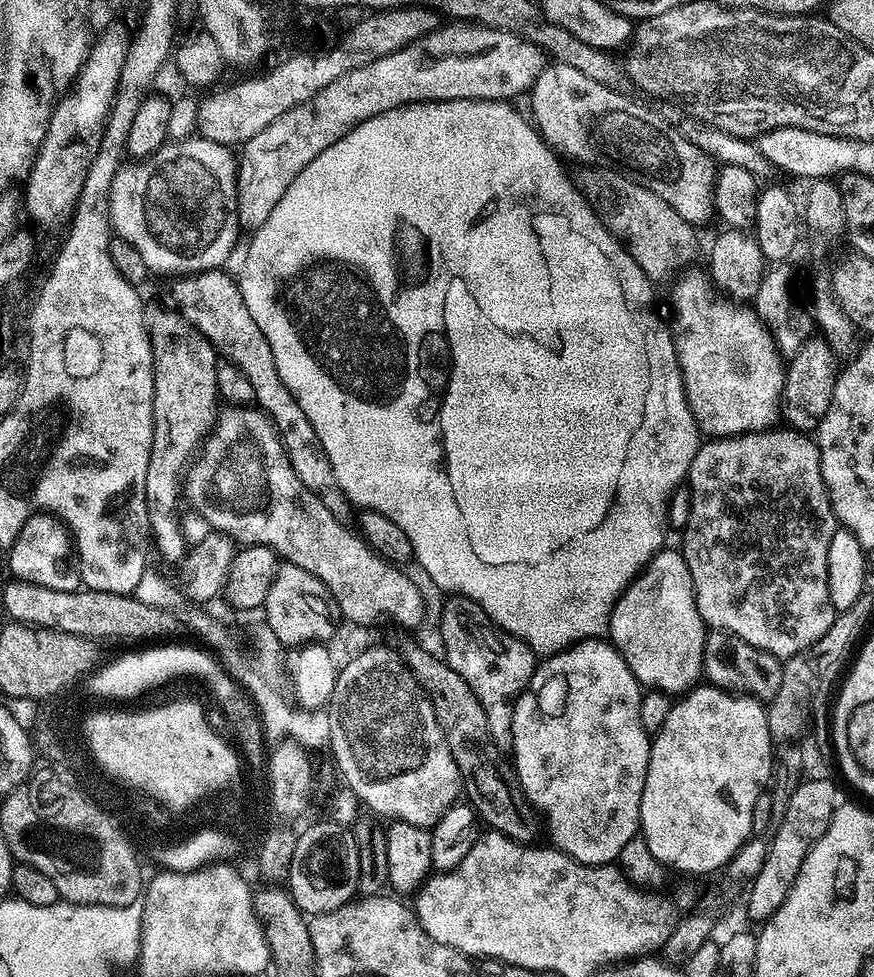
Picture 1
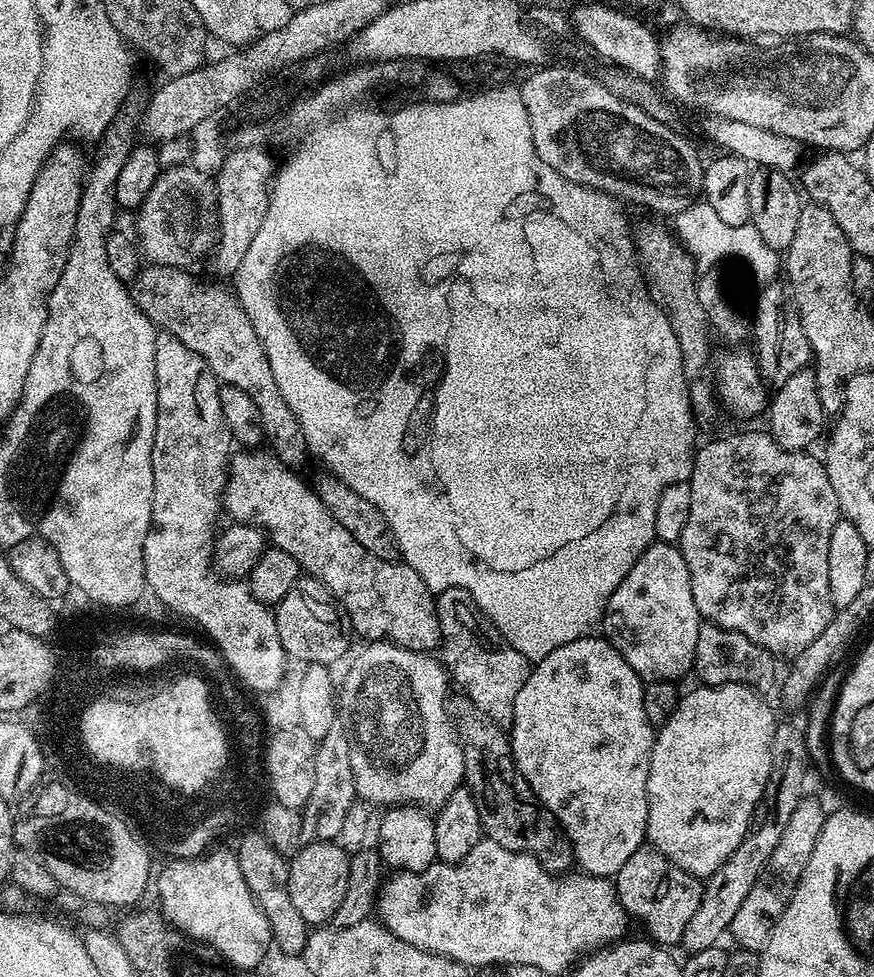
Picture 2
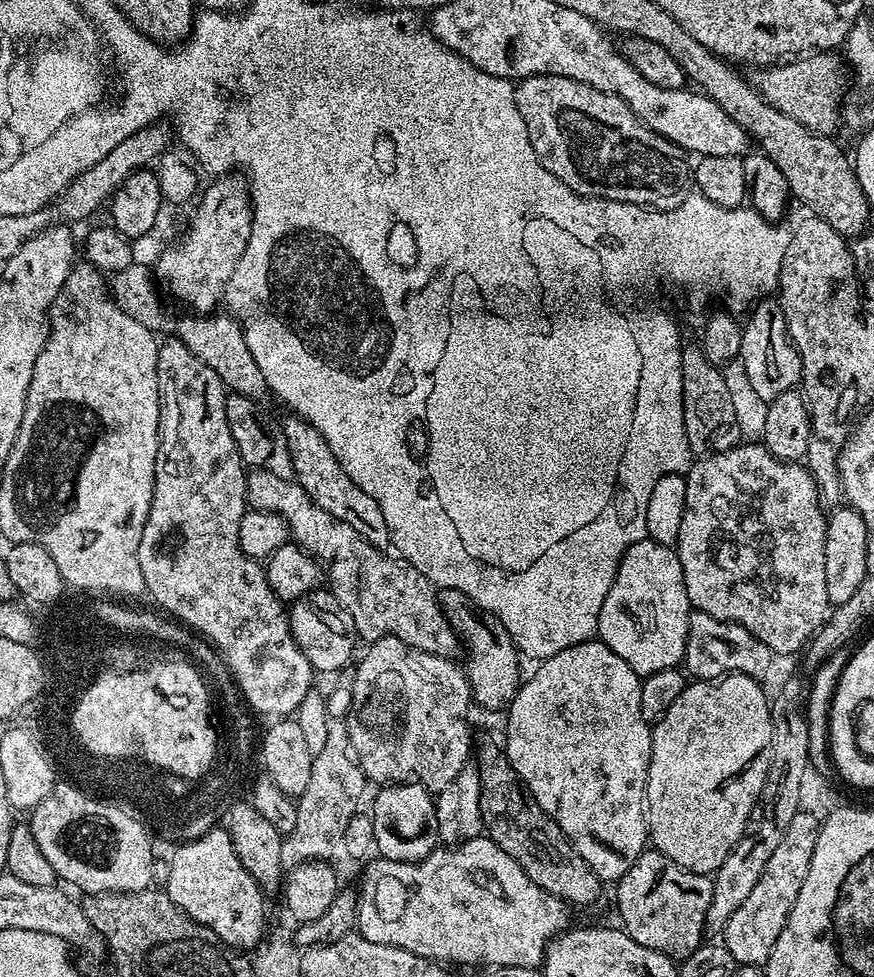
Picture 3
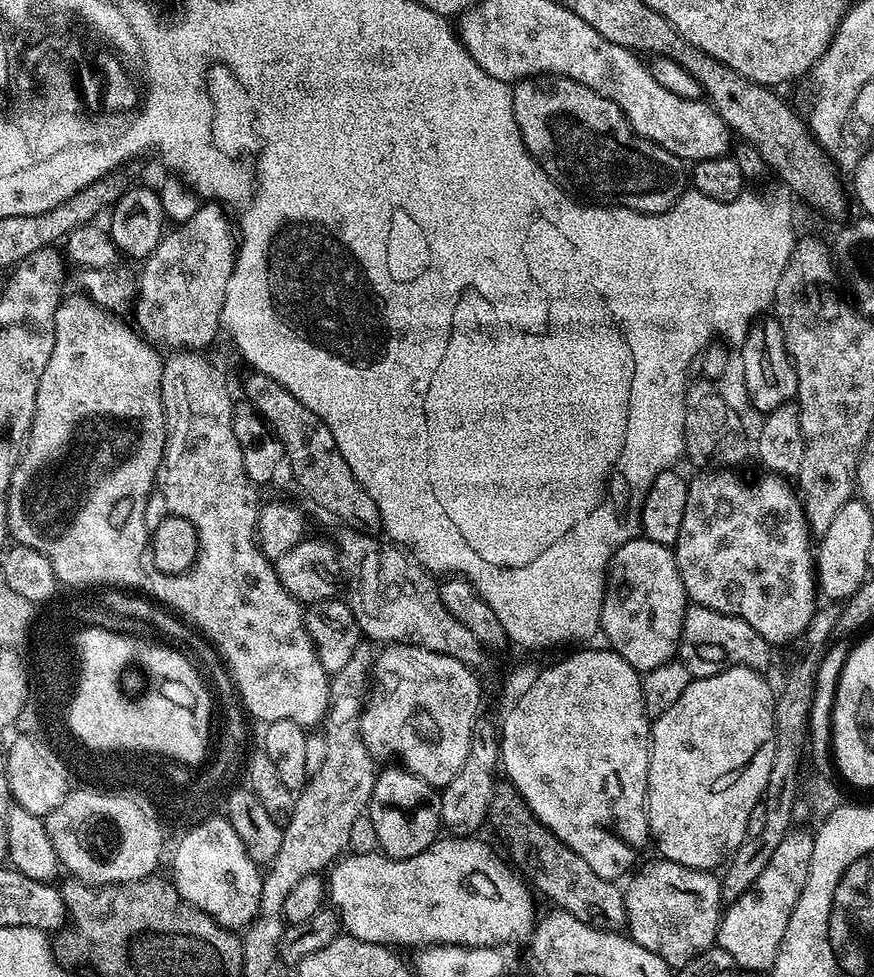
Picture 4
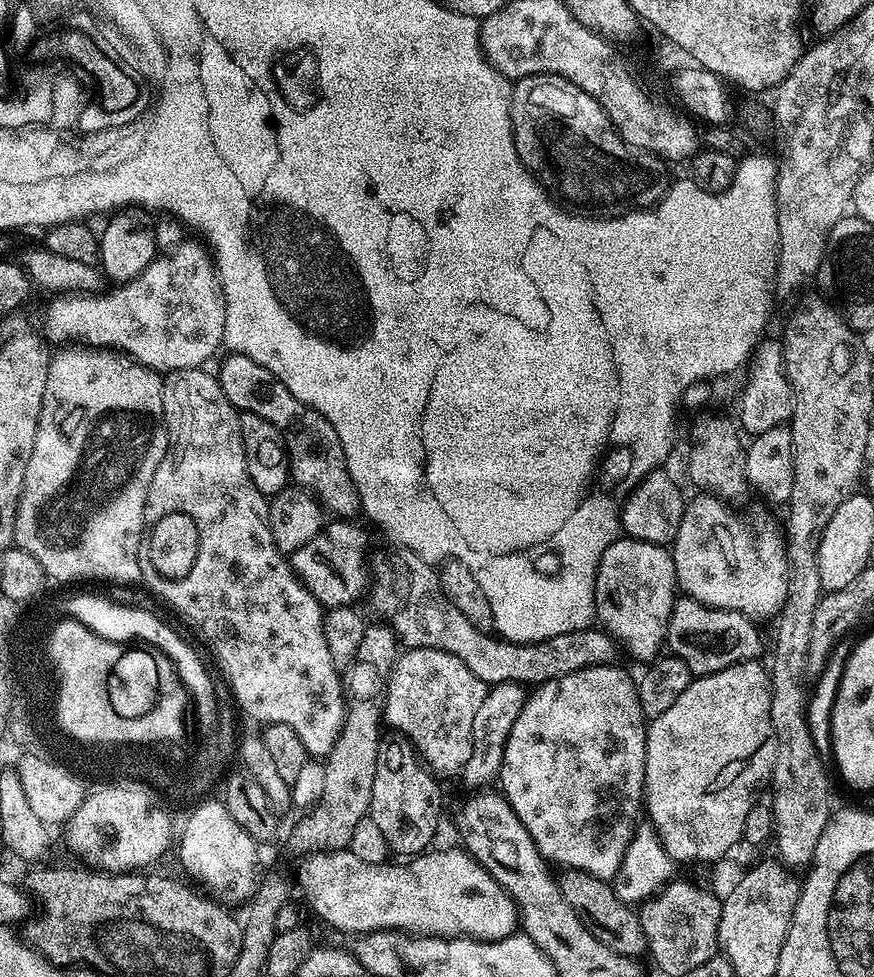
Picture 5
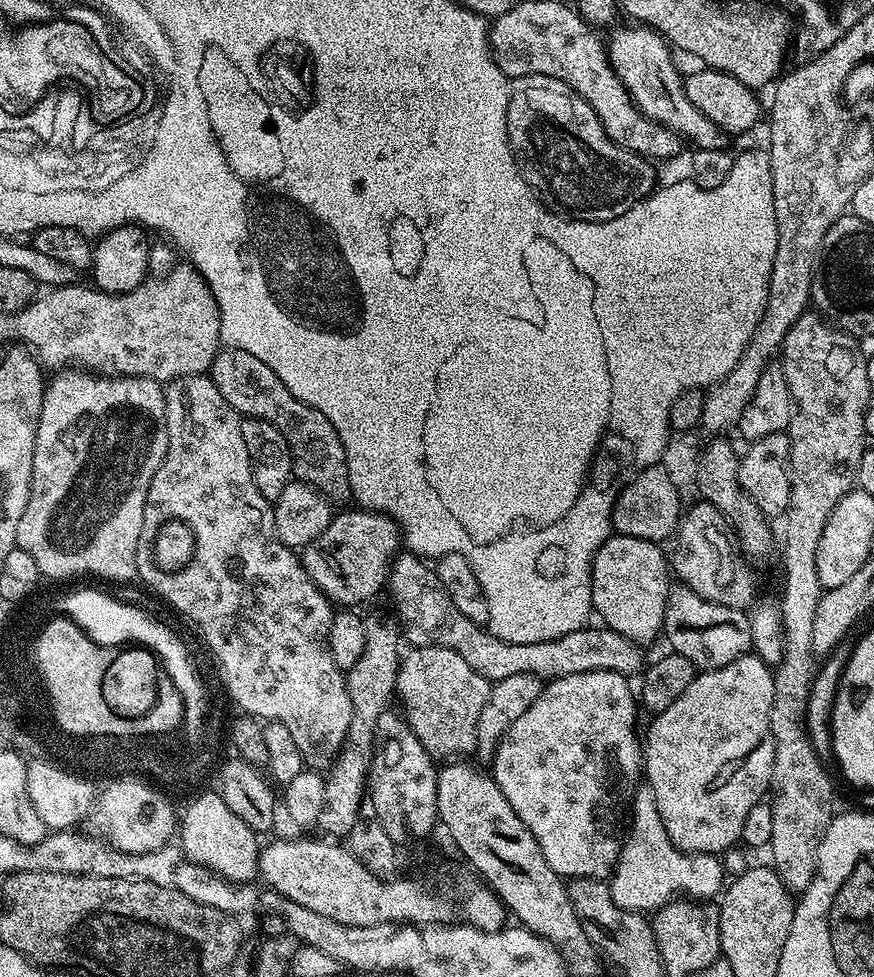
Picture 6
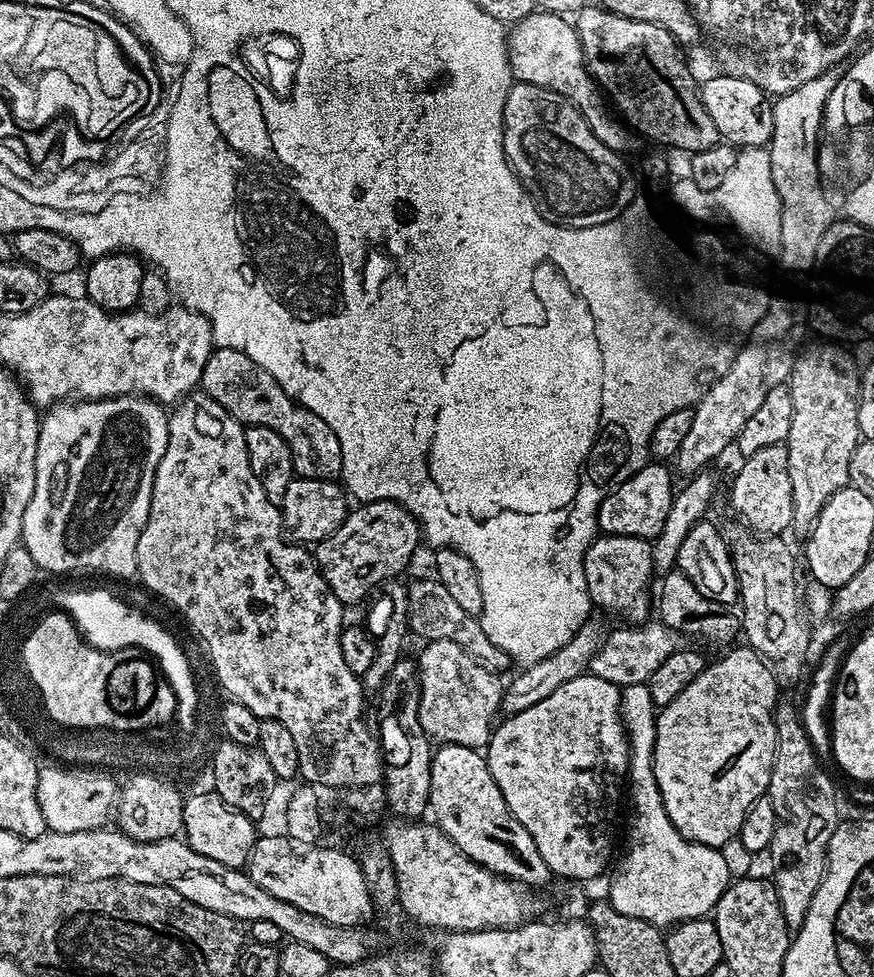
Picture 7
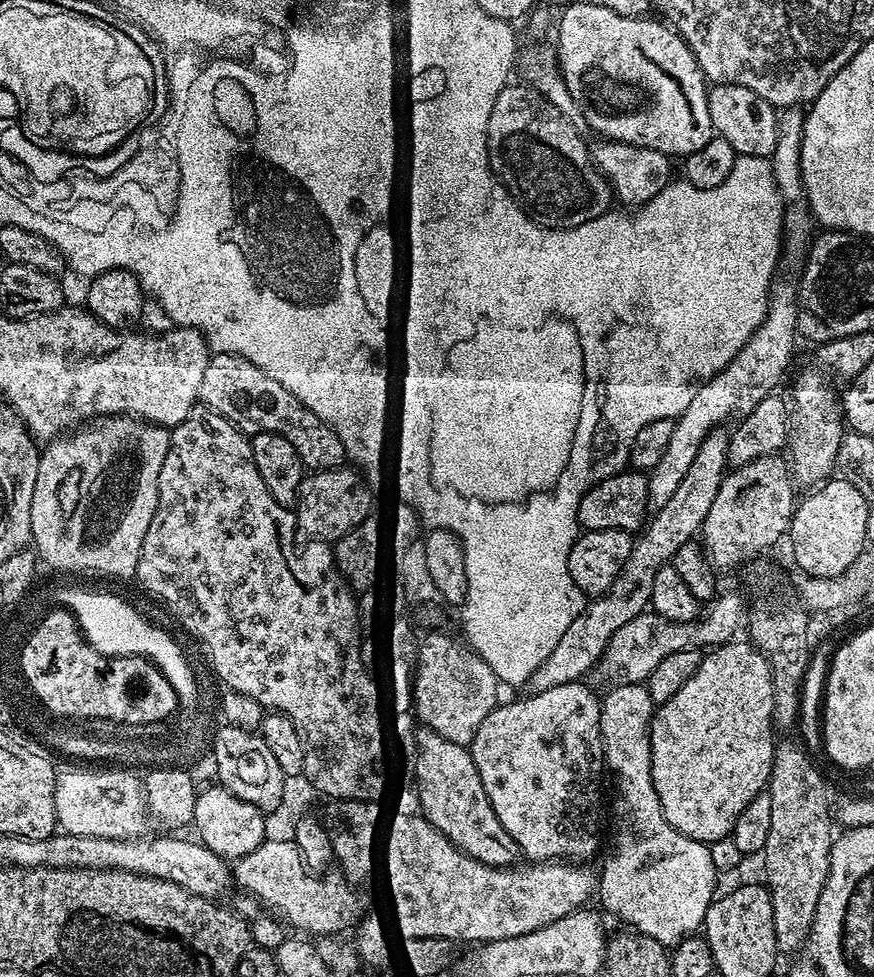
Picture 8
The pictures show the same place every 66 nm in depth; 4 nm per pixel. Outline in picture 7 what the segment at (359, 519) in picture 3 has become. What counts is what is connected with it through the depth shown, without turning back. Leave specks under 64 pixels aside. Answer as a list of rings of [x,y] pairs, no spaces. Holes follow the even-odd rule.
[[[229,348],[213,350],[202,370],[199,387],[241,424],[261,424],[277,432],[286,446],[290,446],[292,467],[297,477],[336,480],[340,476],[342,446],[338,442],[338,434],[334,434],[318,414],[297,404],[266,370],[262,370],[262,366],[258,366],[258,362],[250,362],[246,354]]]

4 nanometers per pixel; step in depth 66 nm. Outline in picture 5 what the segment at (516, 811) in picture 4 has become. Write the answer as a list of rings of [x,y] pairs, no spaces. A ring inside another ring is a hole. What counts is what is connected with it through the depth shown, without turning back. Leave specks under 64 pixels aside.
[[[576,868],[561,871],[561,873],[561,876],[558,876],[558,883],[562,898],[566,898],[566,902],[570,902],[570,910],[574,910],[574,914],[588,927],[590,934],[594,934],[594,938],[598,938],[598,942],[610,946],[610,950],[614,950],[623,956],[639,957],[641,955],[639,952],[643,953],[646,948],[640,917],[629,905],[618,898],[618,894],[613,890],[611,883],[607,880],[594,878],[585,872],[579,872]]]

